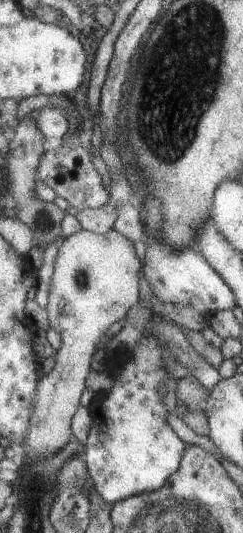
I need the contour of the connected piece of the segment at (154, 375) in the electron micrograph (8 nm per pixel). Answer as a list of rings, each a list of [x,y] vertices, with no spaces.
[[[142,335],[138,342],[133,346],[132,356],[133,359],[127,364],[120,364],[118,366],[118,370],[120,370],[120,374],[115,373],[111,377],[115,379],[112,383],[111,388],[109,390],[96,391],[93,396],[93,401],[88,404],[88,408],[90,411],[90,416],[92,419],[92,424],[90,427],[90,432],[88,433],[88,438],[86,438],[86,453],[85,453],[85,461],[87,464],[87,472],[89,476],[92,478],[92,486],[96,490],[96,492],[107,502],[118,502],[123,498],[128,498],[129,496],[145,493],[156,490],[160,488],[165,482],[166,479],[175,471],[178,470],[180,461],[182,460],[182,455],[184,454],[184,449],[186,448],[186,443],[183,442],[176,432],[168,425],[166,421],[166,416],[169,412],[166,410],[166,406],[164,406],[162,399],[166,396],[168,392],[168,387],[175,386],[175,380],[173,378],[173,374],[169,373],[165,369],[165,363],[174,362],[175,356],[172,354],[170,349],[165,349],[161,347],[159,340],[154,335]]]

